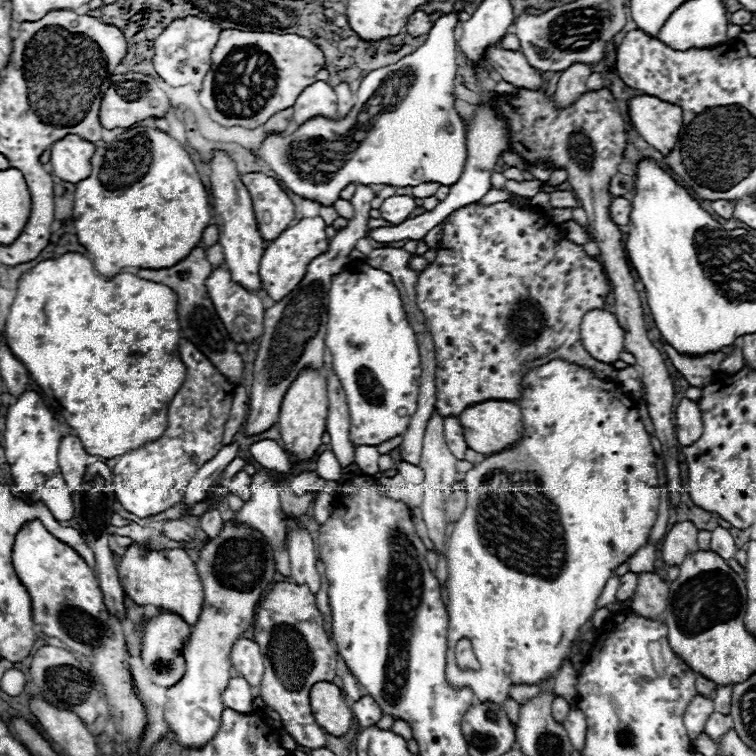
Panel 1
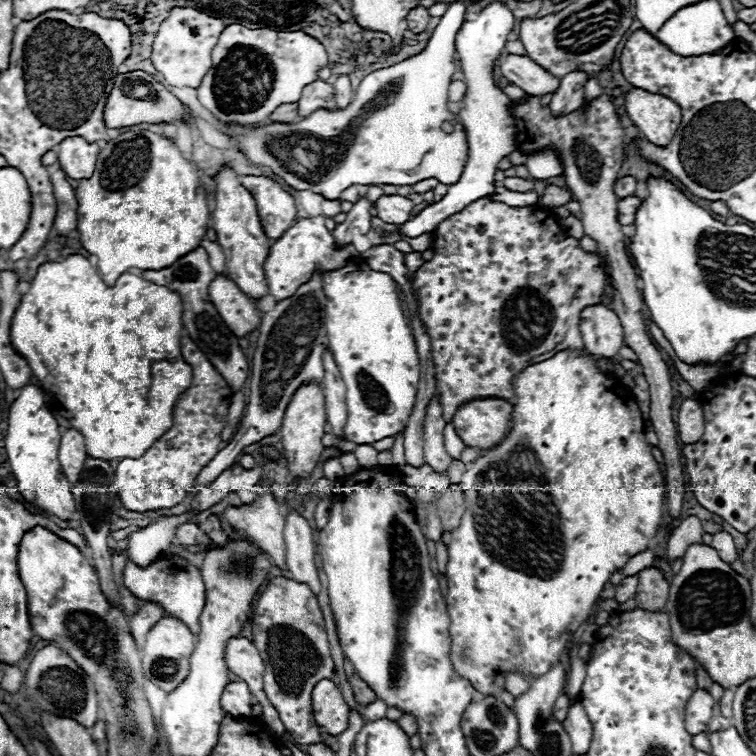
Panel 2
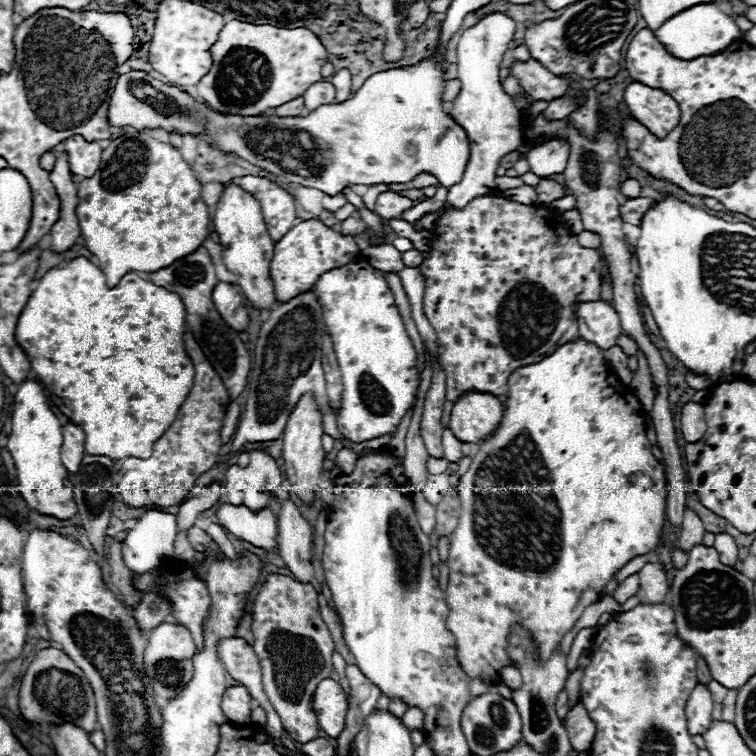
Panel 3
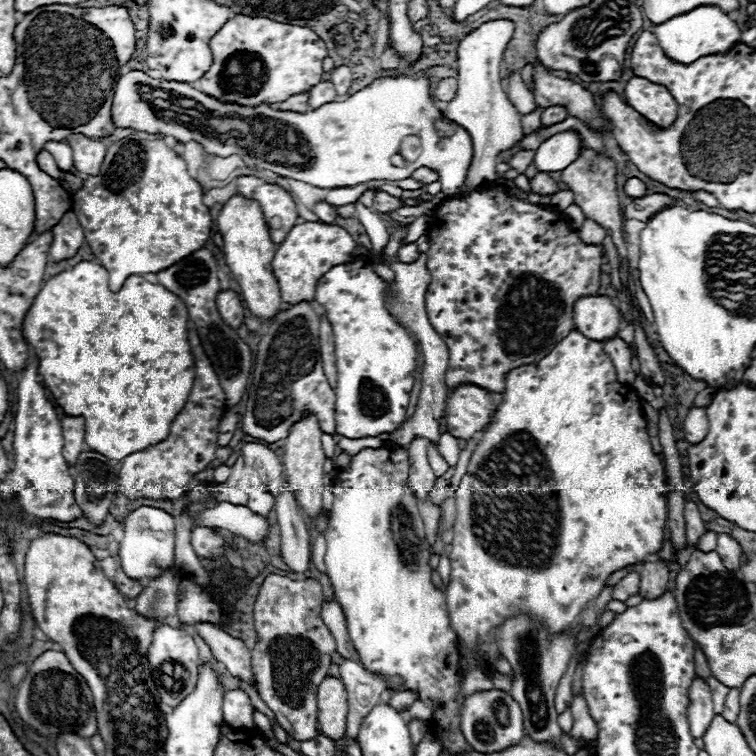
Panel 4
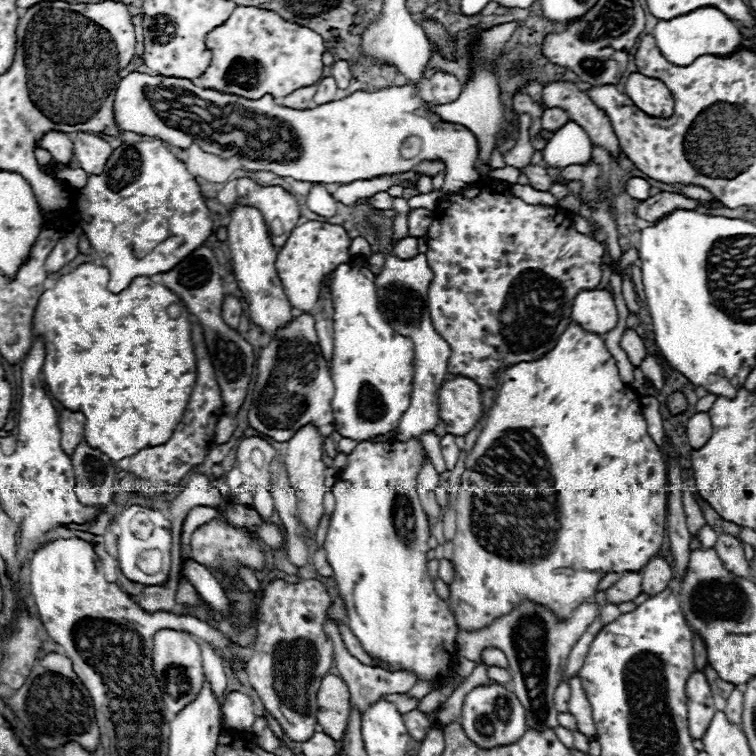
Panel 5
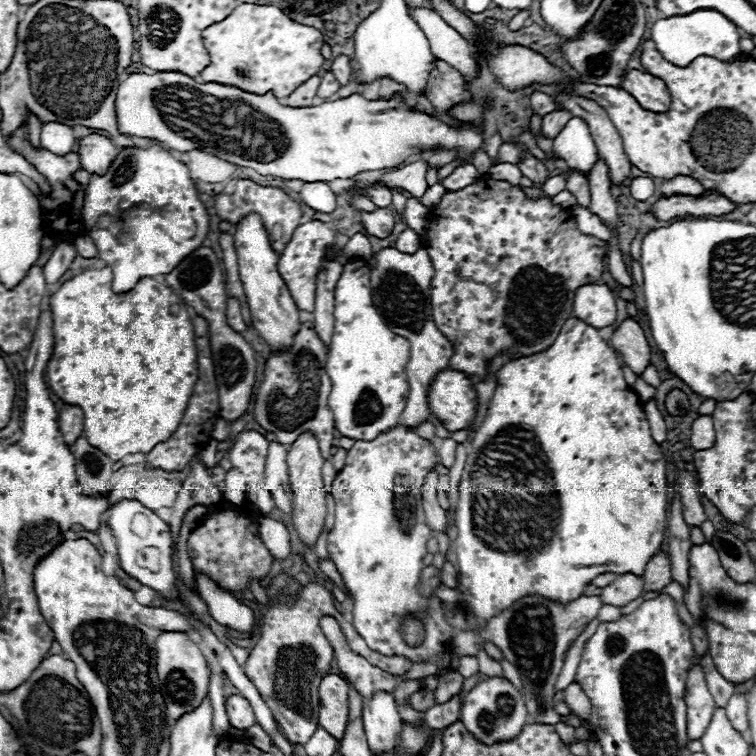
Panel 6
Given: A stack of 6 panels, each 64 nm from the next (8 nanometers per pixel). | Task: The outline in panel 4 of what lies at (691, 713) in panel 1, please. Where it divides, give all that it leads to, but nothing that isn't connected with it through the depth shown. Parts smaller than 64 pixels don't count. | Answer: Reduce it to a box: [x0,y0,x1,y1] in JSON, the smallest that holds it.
[687,676,714,738]

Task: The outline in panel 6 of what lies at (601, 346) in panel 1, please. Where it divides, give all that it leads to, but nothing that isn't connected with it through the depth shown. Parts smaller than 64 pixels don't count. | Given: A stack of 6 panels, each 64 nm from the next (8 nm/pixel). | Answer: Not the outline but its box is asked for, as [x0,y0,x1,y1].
[574,284,616,328]

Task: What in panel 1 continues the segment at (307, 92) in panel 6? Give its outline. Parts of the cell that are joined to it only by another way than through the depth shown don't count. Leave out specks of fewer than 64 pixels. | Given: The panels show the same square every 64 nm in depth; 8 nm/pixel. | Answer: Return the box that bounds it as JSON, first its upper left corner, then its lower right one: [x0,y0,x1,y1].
[264,108,292,132]

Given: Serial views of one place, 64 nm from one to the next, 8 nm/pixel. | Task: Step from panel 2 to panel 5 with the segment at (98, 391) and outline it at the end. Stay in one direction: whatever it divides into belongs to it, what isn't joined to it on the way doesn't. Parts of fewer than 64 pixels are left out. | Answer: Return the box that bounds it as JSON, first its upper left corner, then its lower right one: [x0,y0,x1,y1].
[34,264,196,462]

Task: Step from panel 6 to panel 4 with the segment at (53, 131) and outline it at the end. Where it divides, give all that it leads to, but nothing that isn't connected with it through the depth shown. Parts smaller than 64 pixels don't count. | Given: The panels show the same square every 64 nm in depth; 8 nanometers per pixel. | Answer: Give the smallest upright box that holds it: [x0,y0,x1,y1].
[44,140,74,172]

